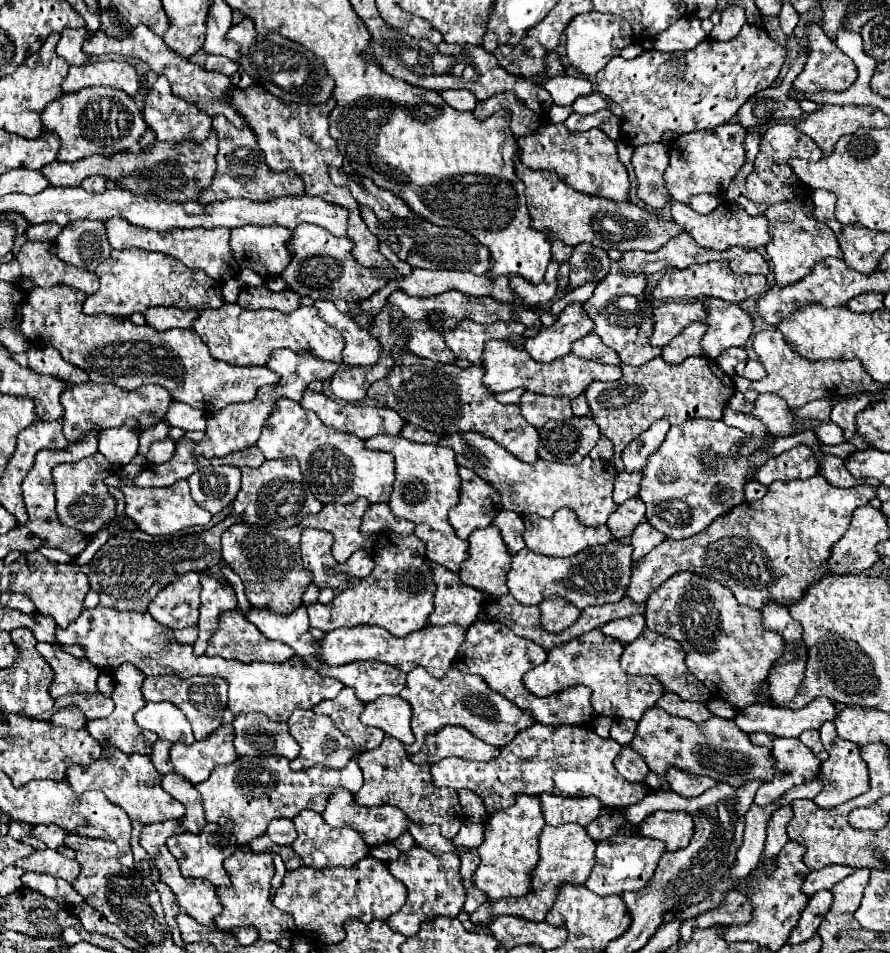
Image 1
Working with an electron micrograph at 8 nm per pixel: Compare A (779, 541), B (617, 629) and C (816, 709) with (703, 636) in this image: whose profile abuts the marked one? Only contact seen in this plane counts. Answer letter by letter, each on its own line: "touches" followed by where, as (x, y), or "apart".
A: touches (706, 578)
B: touches (645, 620)
C: touches (746, 706)

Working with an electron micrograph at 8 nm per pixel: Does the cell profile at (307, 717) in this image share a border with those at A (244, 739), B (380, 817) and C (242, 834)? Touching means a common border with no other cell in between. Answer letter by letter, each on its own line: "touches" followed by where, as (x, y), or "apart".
A: touches (294, 740)
B: apart
C: touches (321, 765)

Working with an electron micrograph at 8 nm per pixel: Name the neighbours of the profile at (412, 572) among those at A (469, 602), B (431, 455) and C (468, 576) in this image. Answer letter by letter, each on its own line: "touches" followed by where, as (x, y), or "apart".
A: touches (434, 586)
B: touches (422, 542)
C: apart

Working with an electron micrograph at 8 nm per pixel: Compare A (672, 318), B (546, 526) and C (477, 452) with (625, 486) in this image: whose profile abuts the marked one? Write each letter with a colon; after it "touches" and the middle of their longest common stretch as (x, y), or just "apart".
A: apart
B: apart
C: touches (613, 490)

